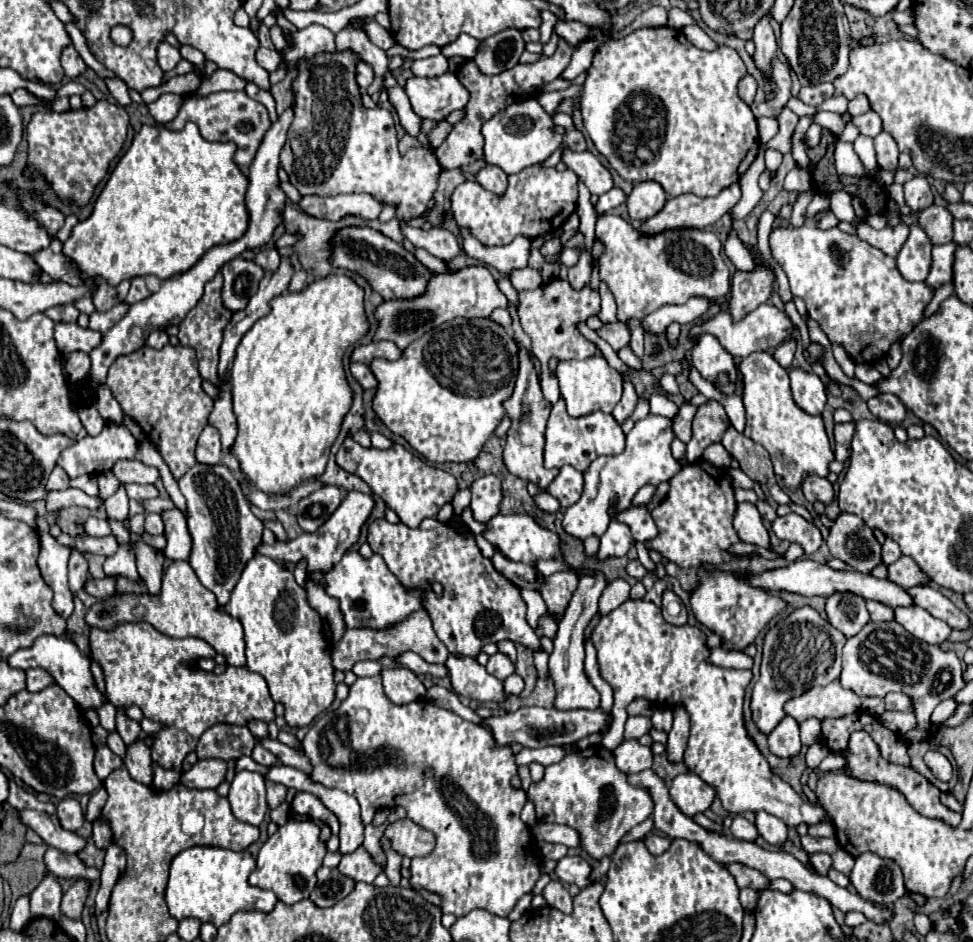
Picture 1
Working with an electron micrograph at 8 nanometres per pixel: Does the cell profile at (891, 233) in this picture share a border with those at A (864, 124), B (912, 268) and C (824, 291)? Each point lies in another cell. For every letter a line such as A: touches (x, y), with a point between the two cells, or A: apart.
A: apart
B: touches (905, 242)
C: touches (874, 247)

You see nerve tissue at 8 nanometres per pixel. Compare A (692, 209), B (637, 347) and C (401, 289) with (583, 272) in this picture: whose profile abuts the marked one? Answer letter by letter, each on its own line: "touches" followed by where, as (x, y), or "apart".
A: apart
B: apart
C: apart

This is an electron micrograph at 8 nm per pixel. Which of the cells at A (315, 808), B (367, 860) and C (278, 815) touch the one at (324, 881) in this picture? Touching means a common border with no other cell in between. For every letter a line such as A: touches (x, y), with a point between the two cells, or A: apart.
A: apart
B: touches (345, 875)
C: apart

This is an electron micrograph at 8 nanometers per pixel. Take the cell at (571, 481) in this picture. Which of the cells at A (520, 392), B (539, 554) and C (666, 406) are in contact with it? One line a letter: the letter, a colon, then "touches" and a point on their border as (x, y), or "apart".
A: touches (553, 480)
B: apart
C: apart

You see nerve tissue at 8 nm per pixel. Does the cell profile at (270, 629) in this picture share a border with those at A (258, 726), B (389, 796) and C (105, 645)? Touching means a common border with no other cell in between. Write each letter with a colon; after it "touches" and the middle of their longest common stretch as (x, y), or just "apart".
A: apart
B: touches (318, 716)
C: touches (264, 680)

